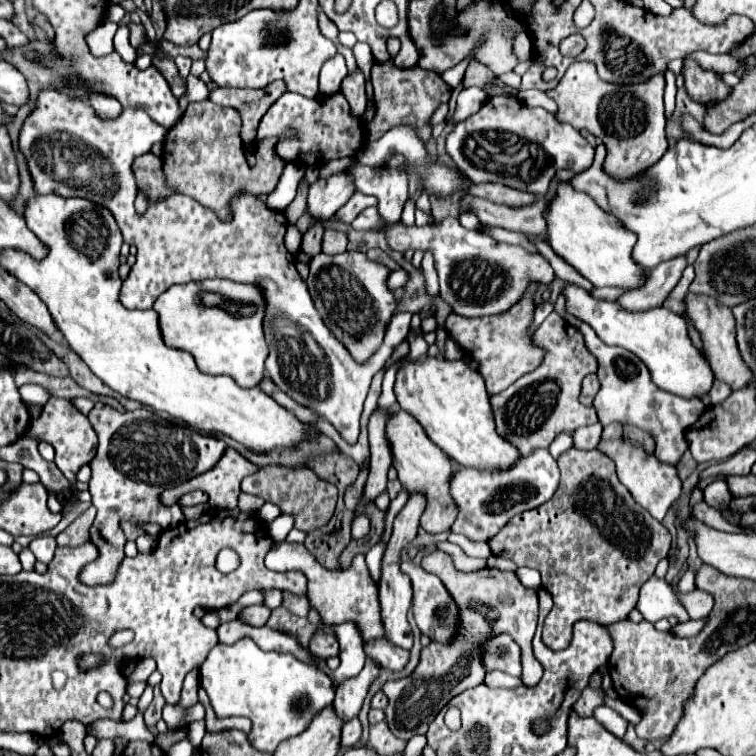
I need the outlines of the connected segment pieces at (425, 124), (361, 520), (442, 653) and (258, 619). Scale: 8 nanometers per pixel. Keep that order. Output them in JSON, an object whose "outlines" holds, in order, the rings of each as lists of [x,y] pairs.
{"outlines":[[[[391,61],[387,63],[373,63],[371,67],[371,83],[375,89],[375,101],[377,101],[377,113],[371,123],[367,123],[367,141],[377,141],[387,129],[395,125],[411,125],[417,129],[421,139],[431,137],[431,127],[429,127],[429,117],[433,111],[443,103],[449,101],[451,97],[451,87],[433,71],[425,71],[415,67],[401,69],[393,65]]],[[[360,515],[354,519],[354,526],[352,526],[352,539],[361,539],[369,533],[371,521],[365,515]]],[[[431,551],[421,559],[421,569],[433,573],[441,579],[449,595],[453,597],[459,611],[459,625],[455,637],[449,643],[431,641],[421,649],[421,659],[415,671],[409,677],[387,681],[381,691],[387,695],[389,703],[385,707],[385,719],[391,733],[399,739],[409,741],[413,735],[425,735],[437,713],[459,693],[481,685],[485,679],[483,665],[483,645],[499,633],[507,633],[521,647],[521,663],[523,663],[523,683],[535,685],[543,667],[533,657],[531,641],[537,629],[537,591],[521,585],[519,577],[511,571],[499,569],[481,569],[473,573],[461,573],[453,567],[453,561],[443,551]]],[[[253,605],[253,607],[245,607],[241,615],[243,615],[245,623],[249,623],[253,627],[261,627],[261,625],[267,623],[267,619],[271,615],[271,609],[265,607],[265,605]]]]}

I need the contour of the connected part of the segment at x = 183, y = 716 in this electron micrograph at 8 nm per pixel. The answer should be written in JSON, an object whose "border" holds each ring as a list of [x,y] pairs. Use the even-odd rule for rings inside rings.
{"border":[[[195,703],[193,707],[177,707],[177,705],[165,705],[163,707],[163,721],[167,723],[167,727],[171,731],[177,731],[177,729],[183,729],[187,727],[189,723],[193,721],[199,721],[203,719],[203,705],[201,703]]]}

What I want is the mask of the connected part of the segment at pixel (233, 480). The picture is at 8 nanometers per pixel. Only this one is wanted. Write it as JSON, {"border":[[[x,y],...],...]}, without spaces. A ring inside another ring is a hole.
{"border":[[[227,447],[223,457],[219,459],[219,463],[209,469],[207,473],[201,473],[173,489],[169,489],[167,493],[163,493],[161,501],[165,505],[173,505],[175,501],[179,501],[185,493],[191,493],[195,489],[201,489],[209,495],[209,505],[211,507],[221,507],[221,509],[235,509],[237,507],[237,497],[241,493],[241,481],[247,475],[257,473],[259,467],[253,465],[251,461],[247,461],[241,453],[237,453],[235,449]]]}

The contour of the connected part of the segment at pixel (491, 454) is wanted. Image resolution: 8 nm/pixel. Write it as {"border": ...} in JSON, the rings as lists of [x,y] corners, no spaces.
{"border":[[[425,357],[421,361],[405,361],[397,371],[395,395],[399,407],[421,423],[427,437],[463,467],[507,469],[519,459],[519,451],[495,433],[481,373],[473,371],[463,359],[447,361]]]}

